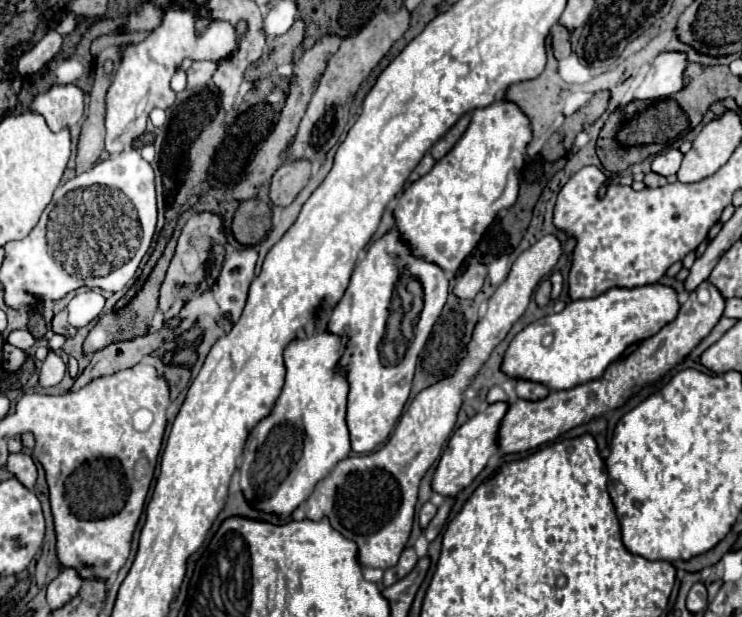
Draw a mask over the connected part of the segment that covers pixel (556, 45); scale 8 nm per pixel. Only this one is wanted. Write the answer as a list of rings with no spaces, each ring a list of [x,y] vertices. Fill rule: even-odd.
[[[554,25],[550,29],[550,35],[552,35],[552,51],[554,51],[554,57],[560,61],[564,57],[570,55],[570,33],[564,29],[564,27],[558,27]]]

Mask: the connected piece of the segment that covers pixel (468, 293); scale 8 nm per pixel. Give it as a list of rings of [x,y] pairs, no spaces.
[[[472,261],[468,269],[456,279],[454,295],[460,299],[474,299],[476,293],[482,289],[484,279],[486,279],[486,265]]]

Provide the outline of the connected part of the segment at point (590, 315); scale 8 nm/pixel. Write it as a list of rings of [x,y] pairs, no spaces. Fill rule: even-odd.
[[[646,285],[634,289],[614,289],[594,299],[570,301],[564,311],[546,315],[524,327],[508,345],[500,369],[510,379],[542,383],[552,391],[572,389],[586,381],[602,377],[606,367],[636,341],[656,335],[674,315],[678,315],[676,291],[666,285]],[[552,335],[554,341],[544,347],[542,339]]]

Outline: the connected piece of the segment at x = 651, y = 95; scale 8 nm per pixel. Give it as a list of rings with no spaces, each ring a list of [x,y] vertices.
[[[660,53],[644,81],[634,93],[634,101],[660,101],[670,99],[682,89],[682,73],[686,69],[684,53]]]

